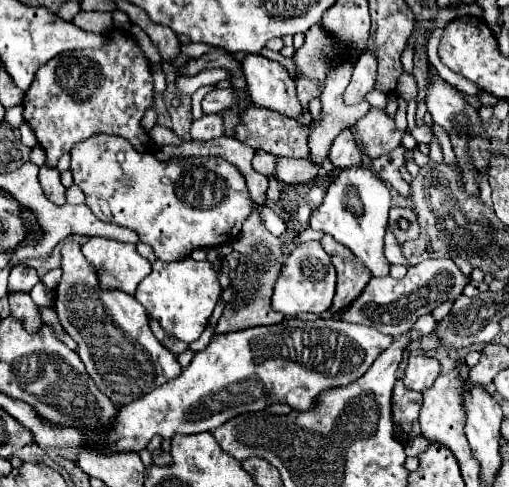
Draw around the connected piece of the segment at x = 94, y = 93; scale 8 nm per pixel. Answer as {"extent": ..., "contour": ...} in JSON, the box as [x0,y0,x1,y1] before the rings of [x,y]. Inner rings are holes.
{"extent":[23,31,153,167],"contour":[[[127,31],[109,33],[111,45],[105,49],[85,49],[59,53],[47,61],[25,93],[23,117],[47,153],[47,165],[57,167],[61,155],[95,133],[121,135],[139,151],[149,151],[151,143],[139,121],[153,105],[151,65]]]}

